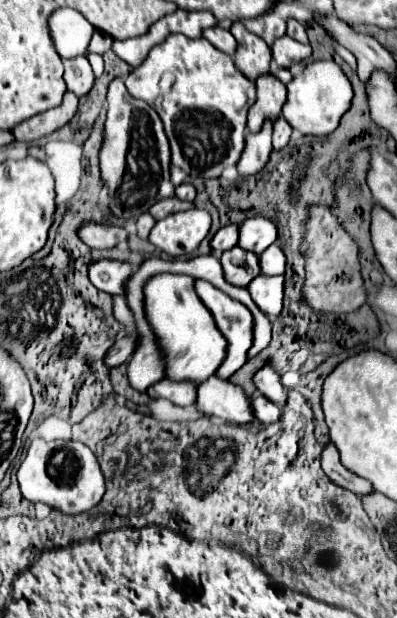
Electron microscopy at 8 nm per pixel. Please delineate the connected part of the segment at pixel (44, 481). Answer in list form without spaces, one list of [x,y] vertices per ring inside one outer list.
[[[34,439],[18,469],[18,483],[28,501],[46,503],[70,515],[92,509],[104,495],[104,477],[96,455],[86,445],[76,441]]]

